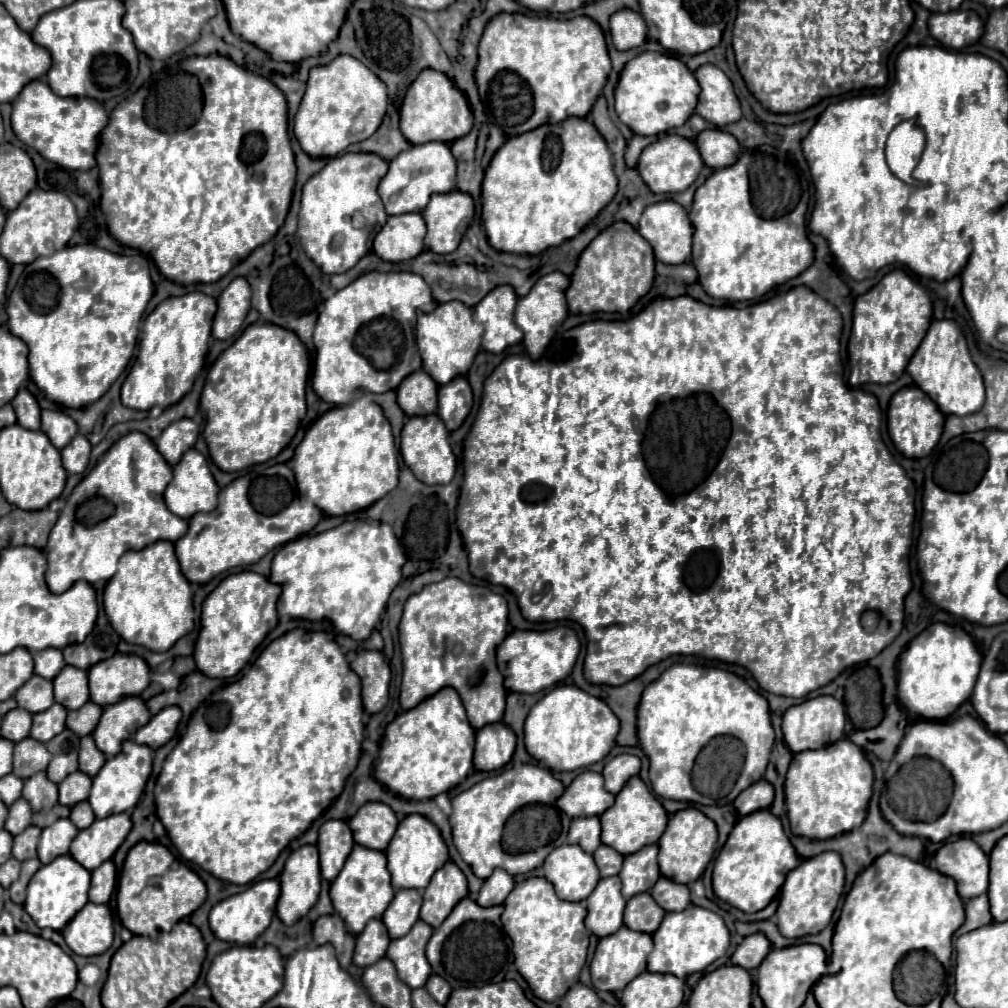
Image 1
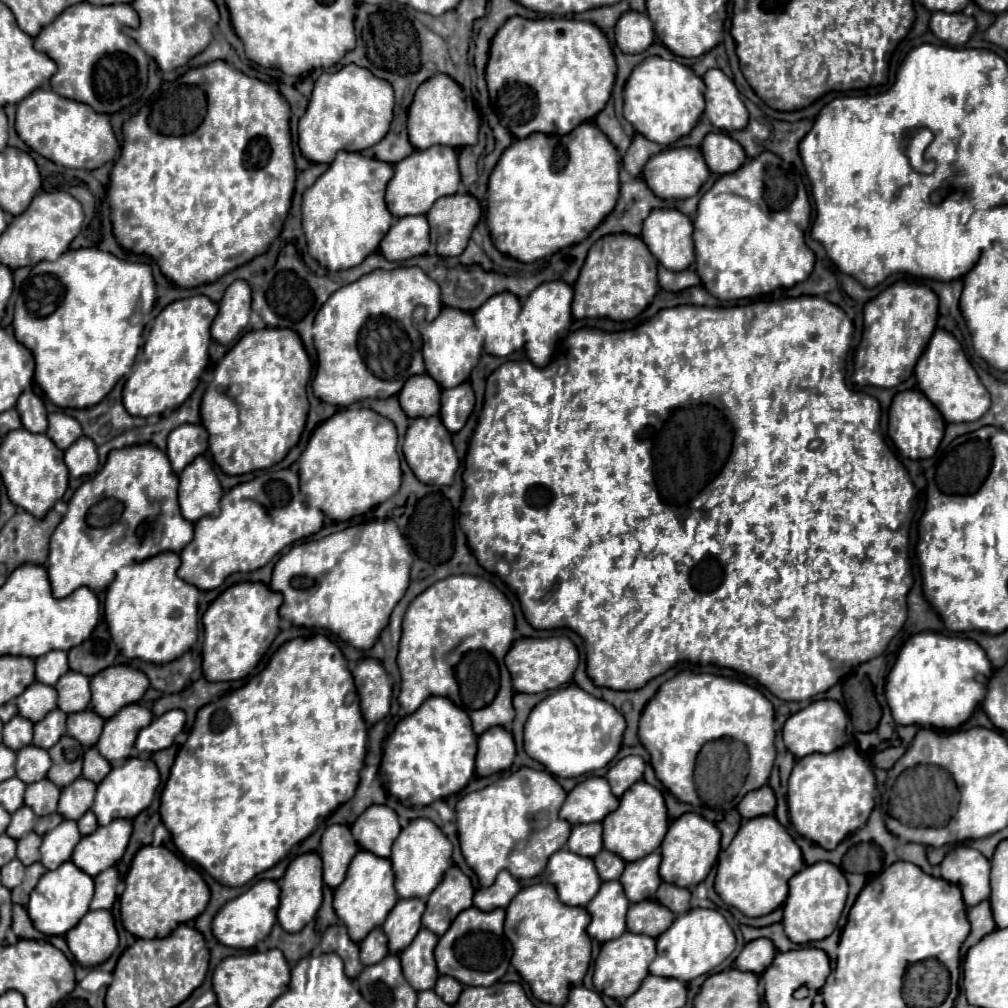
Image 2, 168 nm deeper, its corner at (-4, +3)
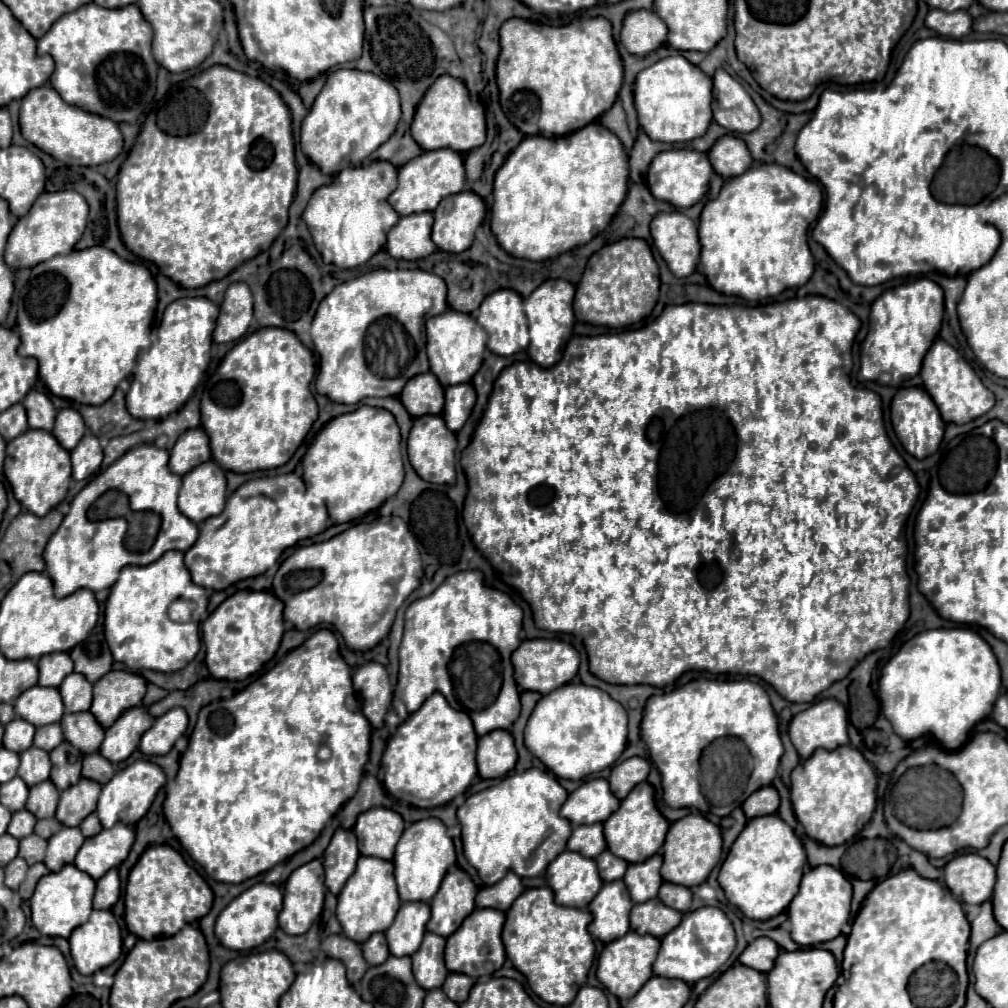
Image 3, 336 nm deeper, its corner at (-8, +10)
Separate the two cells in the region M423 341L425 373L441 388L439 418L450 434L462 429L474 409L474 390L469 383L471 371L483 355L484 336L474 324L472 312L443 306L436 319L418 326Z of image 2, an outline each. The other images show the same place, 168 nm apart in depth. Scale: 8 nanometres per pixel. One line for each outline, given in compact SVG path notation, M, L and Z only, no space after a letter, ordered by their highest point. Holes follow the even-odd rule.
M443 306L436 319L418 326L423 341L422 354L425 373L438 383L441 390L450 390L469 381L471 371L477 367L483 355L484 336L474 324L472 312Z
M469 381L441 390L439 418L450 434L458 433L465 426L475 406L474 394Z

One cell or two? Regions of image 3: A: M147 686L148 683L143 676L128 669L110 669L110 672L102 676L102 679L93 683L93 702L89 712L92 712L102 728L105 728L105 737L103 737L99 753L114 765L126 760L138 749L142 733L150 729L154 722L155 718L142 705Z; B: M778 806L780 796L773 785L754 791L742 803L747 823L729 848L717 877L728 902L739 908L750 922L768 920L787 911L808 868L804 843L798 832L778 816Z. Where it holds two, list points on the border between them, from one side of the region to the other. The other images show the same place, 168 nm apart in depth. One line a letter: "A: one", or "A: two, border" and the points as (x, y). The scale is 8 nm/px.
A: two, border (141, 705), (129, 707), (105, 728)
B: two, border (776, 813), (757, 815), (747, 819)

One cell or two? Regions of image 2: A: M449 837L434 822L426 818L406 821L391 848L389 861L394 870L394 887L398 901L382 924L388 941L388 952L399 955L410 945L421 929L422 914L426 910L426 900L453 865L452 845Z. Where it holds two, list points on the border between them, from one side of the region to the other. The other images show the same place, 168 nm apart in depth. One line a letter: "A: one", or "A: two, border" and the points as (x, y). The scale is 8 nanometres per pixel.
A: two, border (398, 898), (417, 897), (425, 900)

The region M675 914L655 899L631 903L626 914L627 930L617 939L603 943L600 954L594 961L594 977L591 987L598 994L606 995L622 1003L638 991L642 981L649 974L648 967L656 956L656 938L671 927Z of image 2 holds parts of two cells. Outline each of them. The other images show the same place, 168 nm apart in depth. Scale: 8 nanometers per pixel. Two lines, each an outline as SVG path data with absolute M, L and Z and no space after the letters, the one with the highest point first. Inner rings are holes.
M655 899L631 903L626 914L627 931L658 938L671 927L675 914Z
M625 932L617 939L603 943L600 954L594 961L594 977L591 987L598 994L606 995L622 1003L627 997L638 991L642 981L649 974L648 967L656 956L656 938L648 935Z

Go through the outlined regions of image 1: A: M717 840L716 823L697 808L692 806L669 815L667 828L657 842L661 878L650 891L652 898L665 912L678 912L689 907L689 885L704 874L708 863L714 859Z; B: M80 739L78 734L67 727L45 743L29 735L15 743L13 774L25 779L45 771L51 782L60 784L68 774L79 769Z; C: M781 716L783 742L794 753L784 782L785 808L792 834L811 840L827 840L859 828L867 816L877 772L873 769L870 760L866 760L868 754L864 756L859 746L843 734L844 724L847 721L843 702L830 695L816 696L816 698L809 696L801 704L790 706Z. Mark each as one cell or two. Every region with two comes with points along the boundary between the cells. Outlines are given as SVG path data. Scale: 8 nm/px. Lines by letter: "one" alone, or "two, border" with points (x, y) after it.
A: two, border (661, 876), (663, 875), (688, 885)
B: two, border (44, 743), (43, 745), (50, 755), (45, 771)
C: two, border (843, 735), (841, 738), (817, 749), (804, 749), (794, 753)

